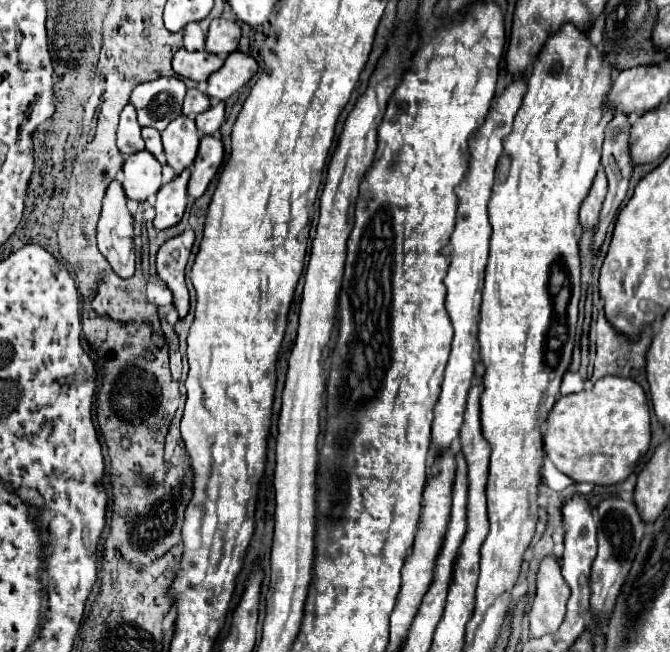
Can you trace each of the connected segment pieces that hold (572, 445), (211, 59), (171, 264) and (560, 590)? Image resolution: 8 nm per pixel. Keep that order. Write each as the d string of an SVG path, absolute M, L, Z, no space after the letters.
M605 377L591 391L561 397L547 419L545 455L575 481L615 485L625 481L651 441L651 415L647 397L633 379Z
M179 49L173 57L173 71L185 79L207 81L211 73L221 69L223 57L207 53L207 51L187 51Z
M185 229L181 235L165 241L157 253L157 275L173 293L173 305L183 319L189 311L189 291L185 285L185 265L191 255L195 233Z
M553 555L541 559L537 573L535 599L529 609L531 635L555 633L565 619L565 605L571 591L561 575L559 561Z

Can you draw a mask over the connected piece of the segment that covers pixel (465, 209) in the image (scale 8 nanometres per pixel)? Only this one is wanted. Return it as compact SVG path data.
M521 75L515 79L505 91L497 97L495 107L489 109L483 125L473 133L469 139L469 169L461 185L457 187L457 199L459 199L459 209L457 209L457 223L451 235L449 245L445 247L445 253L451 259L449 273L445 277L447 285L447 313L453 323L455 335L451 343L451 355L445 367L443 375L443 385L441 385L441 395L435 405L435 419L433 419L433 433L431 433L431 449L429 455L435 459L439 451L445 447L451 447L453 441L459 435L459 427L463 423L463 411L467 403L467 393L475 377L475 357L477 357L477 315L481 307L481 291L483 291L483 273L487 265L487 255L489 255L489 219L487 219L487 203L491 199L491 187L493 187L493 173L497 159L503 151L503 137L509 135L513 117L519 111L523 97L527 91L527 77Z

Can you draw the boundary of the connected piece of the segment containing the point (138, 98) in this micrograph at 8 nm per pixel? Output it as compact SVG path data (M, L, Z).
M159 77L137 85L129 103L135 107L141 127L155 127L157 131L163 131L181 115L185 91L185 83L177 77Z

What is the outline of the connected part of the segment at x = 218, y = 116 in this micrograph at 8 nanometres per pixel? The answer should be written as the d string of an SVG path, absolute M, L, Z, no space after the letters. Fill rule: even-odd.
M217 103L215 107L207 109L205 113L197 115L195 121L197 121L197 129L203 133L203 135L213 135L219 131L221 123L225 119L225 105L223 103Z

